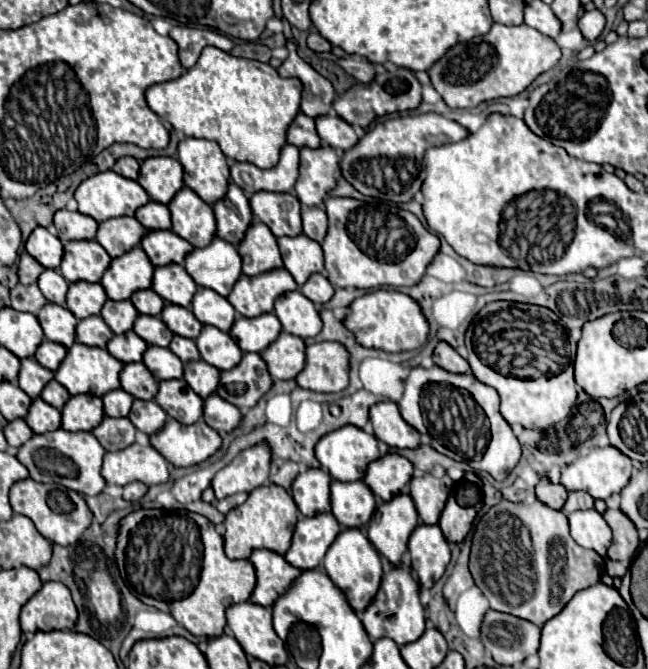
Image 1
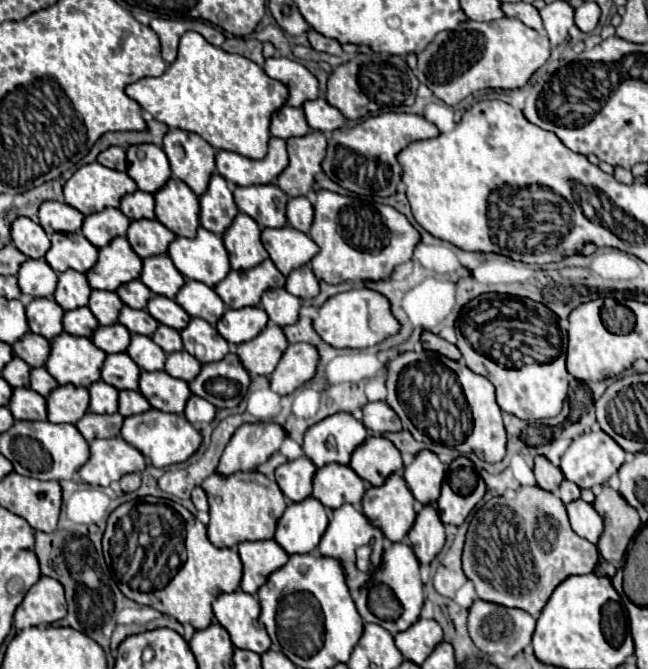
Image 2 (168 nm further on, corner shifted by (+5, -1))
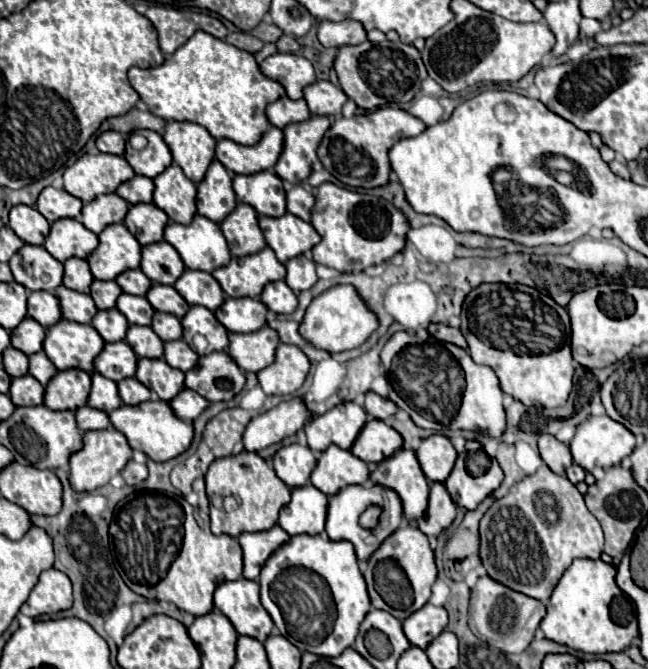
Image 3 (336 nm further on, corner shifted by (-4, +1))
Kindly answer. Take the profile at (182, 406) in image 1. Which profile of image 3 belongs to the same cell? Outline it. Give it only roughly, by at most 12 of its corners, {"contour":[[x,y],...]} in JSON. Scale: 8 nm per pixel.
{"contour":[[139,358],[135,378],[165,402],[185,388],[181,370]]}

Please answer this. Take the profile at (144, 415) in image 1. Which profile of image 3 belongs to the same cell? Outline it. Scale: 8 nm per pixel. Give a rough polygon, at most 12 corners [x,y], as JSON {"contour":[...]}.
{"contour":[[135,378],[117,382],[125,404],[151,400],[151,392]]}

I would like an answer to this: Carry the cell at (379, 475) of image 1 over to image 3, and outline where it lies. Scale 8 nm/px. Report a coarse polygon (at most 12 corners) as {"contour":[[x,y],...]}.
{"contour":[[383,420],[361,428],[351,452],[367,464],[397,452],[403,438]]}

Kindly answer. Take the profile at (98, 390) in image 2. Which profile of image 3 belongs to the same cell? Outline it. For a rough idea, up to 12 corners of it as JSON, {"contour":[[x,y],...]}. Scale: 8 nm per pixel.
{"contour":[[91,376],[87,404],[111,412],[123,402],[115,382],[105,376]]}

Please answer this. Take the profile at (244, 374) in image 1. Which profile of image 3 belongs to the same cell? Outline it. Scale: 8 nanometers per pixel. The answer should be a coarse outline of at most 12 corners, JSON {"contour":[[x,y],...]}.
{"contour":[[211,352],[185,374],[185,386],[209,402],[243,390],[245,372]]}

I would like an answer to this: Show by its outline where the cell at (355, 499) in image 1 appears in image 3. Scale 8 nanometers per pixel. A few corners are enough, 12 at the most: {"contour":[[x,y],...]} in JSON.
{"contour":[[331,444],[317,458],[311,484],[333,496],[367,484],[369,468]]}

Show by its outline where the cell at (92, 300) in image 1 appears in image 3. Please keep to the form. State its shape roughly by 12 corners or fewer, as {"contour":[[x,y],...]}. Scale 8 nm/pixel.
{"contour":[[83,258],[65,260],[63,284],[89,292],[91,270]]}

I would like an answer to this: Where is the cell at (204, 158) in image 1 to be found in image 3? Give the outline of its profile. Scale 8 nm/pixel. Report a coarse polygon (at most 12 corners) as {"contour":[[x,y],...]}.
{"contour":[[167,122],[163,140],[195,184],[203,180],[215,138],[195,122]]}

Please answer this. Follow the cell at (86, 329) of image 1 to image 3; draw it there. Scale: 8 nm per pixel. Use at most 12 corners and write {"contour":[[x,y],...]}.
{"contour":[[55,288],[63,318],[89,324],[97,312],[89,294]]}

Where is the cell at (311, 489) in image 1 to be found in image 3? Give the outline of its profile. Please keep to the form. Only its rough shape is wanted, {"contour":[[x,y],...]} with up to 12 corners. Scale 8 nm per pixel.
{"contour":[[307,446],[275,452],[277,476],[289,488],[309,482],[317,458]]}

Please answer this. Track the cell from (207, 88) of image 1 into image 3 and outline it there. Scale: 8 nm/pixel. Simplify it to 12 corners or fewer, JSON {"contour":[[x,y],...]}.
{"contour":[[191,36],[129,82],[155,116],[245,146],[283,96],[249,52]]}

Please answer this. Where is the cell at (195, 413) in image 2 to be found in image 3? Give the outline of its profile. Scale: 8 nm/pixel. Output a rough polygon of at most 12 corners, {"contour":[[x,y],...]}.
{"contour":[[183,388],[167,402],[175,416],[193,422],[207,400]]}

